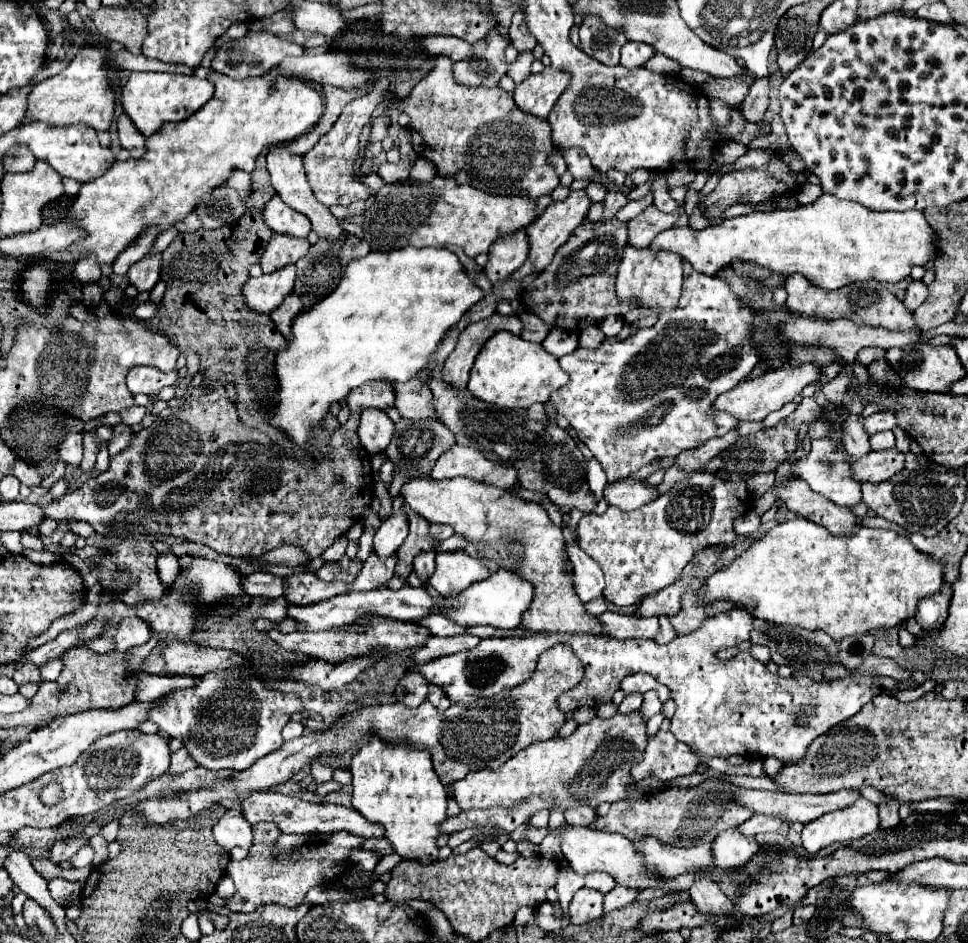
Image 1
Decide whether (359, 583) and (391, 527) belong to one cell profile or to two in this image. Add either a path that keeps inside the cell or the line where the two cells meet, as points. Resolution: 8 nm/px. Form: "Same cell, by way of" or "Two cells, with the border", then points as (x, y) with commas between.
Two cells, with the border (373, 551), (376, 552), (376, 554), (379, 554), (383, 557), (388, 557), (392, 554), (397, 553)

